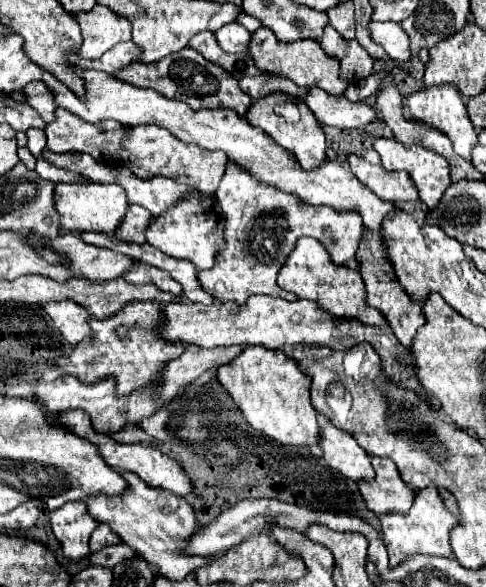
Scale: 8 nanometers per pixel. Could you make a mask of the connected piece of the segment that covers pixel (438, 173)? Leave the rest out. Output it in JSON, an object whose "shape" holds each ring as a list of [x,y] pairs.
{"shape":[[[377,138],[373,146],[379,152],[381,164],[385,170],[407,170],[409,172],[409,176],[413,178],[413,182],[419,190],[419,198],[427,204],[429,210],[433,210],[439,204],[441,196],[451,186],[449,164],[443,156],[437,156],[437,152],[429,152],[427,148],[405,148],[397,140],[389,140],[389,138]]]}

